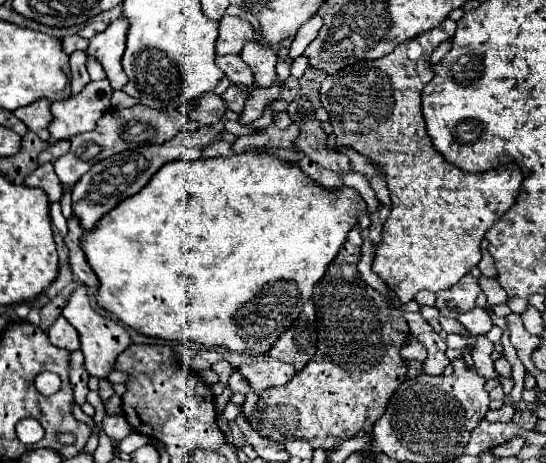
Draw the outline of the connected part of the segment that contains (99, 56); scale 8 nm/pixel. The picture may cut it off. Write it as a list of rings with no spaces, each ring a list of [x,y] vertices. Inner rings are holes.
[[[119,18],[109,24],[109,28],[89,40],[87,56],[95,58],[109,76],[113,90],[121,90],[127,82],[127,74],[121,68],[121,56],[125,48],[125,34],[127,34],[127,20]]]

